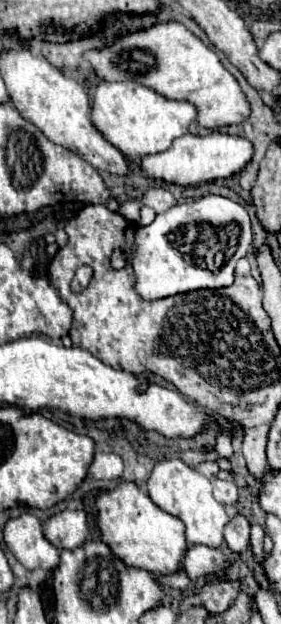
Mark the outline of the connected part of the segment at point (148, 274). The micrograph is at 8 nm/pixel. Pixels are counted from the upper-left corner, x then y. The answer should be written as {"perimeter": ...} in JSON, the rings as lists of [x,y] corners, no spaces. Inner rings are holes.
{"perimeter":[[[206,195],[197,200],[188,200],[184,204],[170,207],[166,213],[156,215],[154,223],[148,227],[140,227],[136,231],[136,255],[132,257],[132,267],[136,273],[136,291],[144,299],[160,299],[170,297],[176,293],[196,291],[196,289],[220,289],[228,287],[234,281],[234,265],[240,257],[244,257],[248,251],[252,251],[252,231],[250,231],[250,217],[248,211],[234,203],[232,199],[218,197],[218,195]],[[190,223],[208,223],[212,227],[224,227],[228,223],[240,225],[240,235],[234,253],[224,261],[224,265],[218,269],[218,273],[212,273],[202,261],[196,261],[194,255],[186,255],[184,243],[176,239],[176,233]]]}

